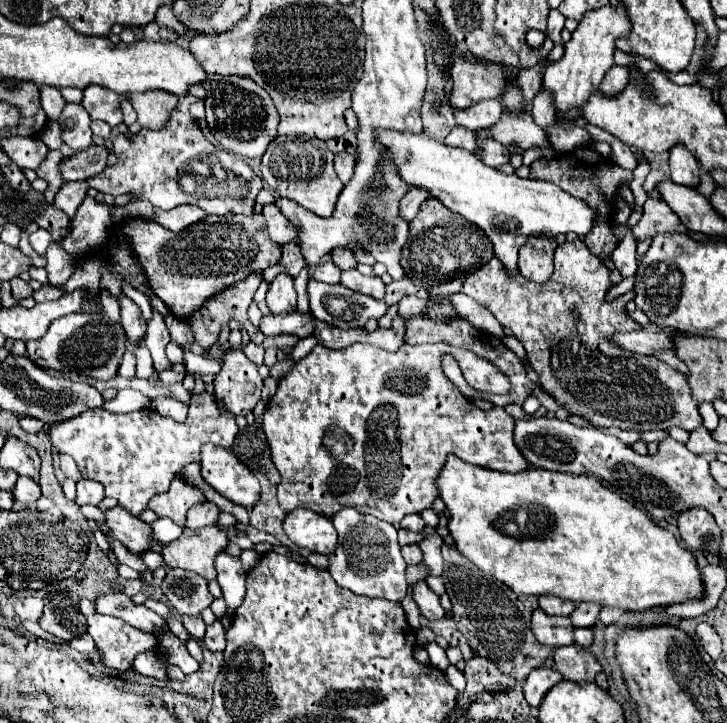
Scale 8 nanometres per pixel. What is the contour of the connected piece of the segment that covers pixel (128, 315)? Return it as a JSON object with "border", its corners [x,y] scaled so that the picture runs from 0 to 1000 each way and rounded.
{"border":[[[175,409],[166,412],[166,451],[180,479],[188,479],[197,473],[197,459],[202,454],[202,445],[197,443],[191,423]]]}

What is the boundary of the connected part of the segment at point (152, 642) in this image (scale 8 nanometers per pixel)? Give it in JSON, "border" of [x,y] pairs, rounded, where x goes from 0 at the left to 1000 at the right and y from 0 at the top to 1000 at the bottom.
{"border":[[[128,849],[120,855],[122,877],[131,885],[133,899],[139,902],[142,916],[153,927],[172,929],[183,924],[183,910],[191,902],[208,899],[219,891],[210,877],[194,874],[188,869],[180,869],[177,863],[169,863],[164,855]]]}

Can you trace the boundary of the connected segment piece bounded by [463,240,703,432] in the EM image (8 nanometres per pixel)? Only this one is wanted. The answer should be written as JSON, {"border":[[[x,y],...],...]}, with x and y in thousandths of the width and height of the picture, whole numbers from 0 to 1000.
{"border":[[[791,332],[791,335],[774,335],[774,337],[766,340],[766,346],[763,346],[763,376],[761,376],[761,382],[758,382],[752,390],[747,390],[747,393],[728,390],[728,387],[719,385],[714,376],[711,376],[711,379],[703,379],[703,376],[697,376],[697,371],[692,371],[692,365],[686,365],[684,357],[675,357],[675,360],[673,360],[667,368],[662,368],[653,379],[648,379],[648,382],[640,385],[637,404],[640,404],[642,409],[648,409],[653,418],[659,418],[662,423],[667,423],[667,426],[686,443],[689,451],[697,451],[697,454],[706,459],[706,465],[722,479],[725,495],[728,495],[728,501],[730,501],[730,509],[741,517],[741,531],[744,531],[744,537],[747,537],[758,550],[763,550],[763,556],[766,556],[769,562],[780,564],[783,573],[799,575],[799,578],[810,581],[813,586],[824,589],[824,592],[846,589],[846,592],[854,592],[854,595],[873,595],[873,598],[920,595],[920,592],[926,592],[926,589],[934,589],[934,592],[950,598],[950,595],[967,589],[967,578],[964,578],[964,573],[961,573],[959,556],[956,556],[956,550],[950,548],[950,537],[945,537],[945,520],[942,520],[942,517],[926,512],[920,503],[915,503],[915,501],[909,501],[909,498],[904,498],[904,495],[882,492],[882,490],[873,490],[873,487],[862,487],[862,484],[851,481],[851,479],[846,476],[846,470],[840,470],[840,465],[843,465],[843,462],[851,462],[851,459],[884,456],[884,451],[882,451],[879,445],[873,445],[873,443],[862,434],[862,429],[860,429],[860,420],[873,412],[871,407],[857,407],[857,409],[851,409],[851,412],[846,412],[846,415],[840,415],[840,418],[835,415],[835,404],[838,404],[843,396],[846,396],[846,393],[840,390],[840,373],[838,373],[829,362],[824,362],[821,354],[816,354],[816,351],[807,346],[807,340],[802,337],[802,332]]]}

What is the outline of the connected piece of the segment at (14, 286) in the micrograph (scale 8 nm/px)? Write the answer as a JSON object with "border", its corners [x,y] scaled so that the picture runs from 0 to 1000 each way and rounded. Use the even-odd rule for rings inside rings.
{"border":[[[18,385],[15,387],[15,407],[18,407],[18,412],[26,418],[26,415],[32,415],[32,412],[40,412],[43,407],[45,407],[45,398],[32,387],[32,385]]]}

